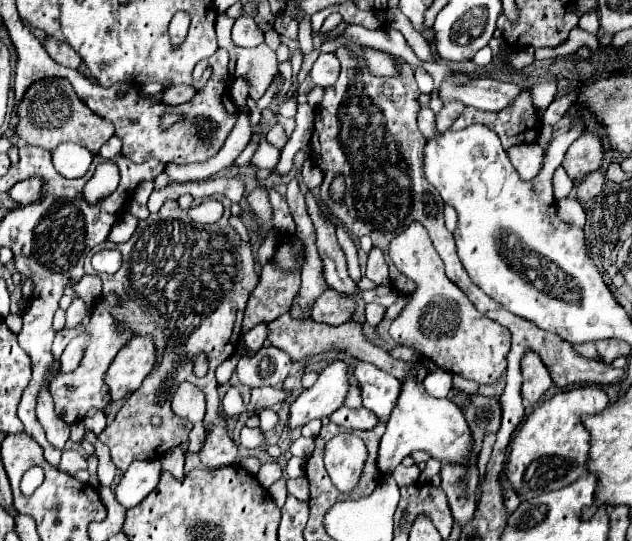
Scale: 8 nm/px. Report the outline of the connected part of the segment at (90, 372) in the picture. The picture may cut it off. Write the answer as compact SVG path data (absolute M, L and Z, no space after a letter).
M110 293L108 297L102 297L96 301L96 305L90 313L90 323L84 327L92 335L92 339L86 347L84 359L80 361L76 371L64 373L50 383L50 393L54 393L54 401L56 401L56 415L62 421L66 421L68 425L72 425L74 421L82 421L92 407L104 411L112 403L112 397L110 397L110 391L108 391L104 377L106 377L106 371L108 371L110 363L114 361L116 353L134 337L134 333L122 329L120 323L112 315L112 309L118 307L120 303L122 301L118 301L116 293Z

